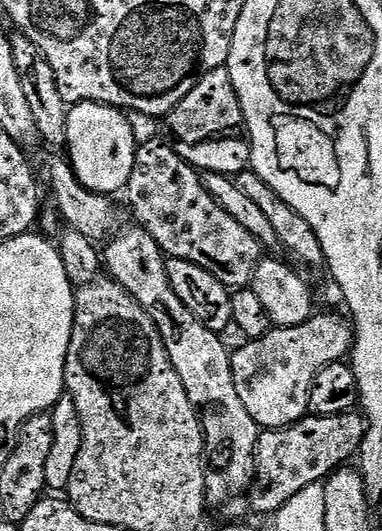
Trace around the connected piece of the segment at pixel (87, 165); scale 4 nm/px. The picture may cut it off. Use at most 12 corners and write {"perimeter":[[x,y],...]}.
{"perimeter":[[69,108],[66,157],[90,191],[127,186],[138,148],[121,110]]}

